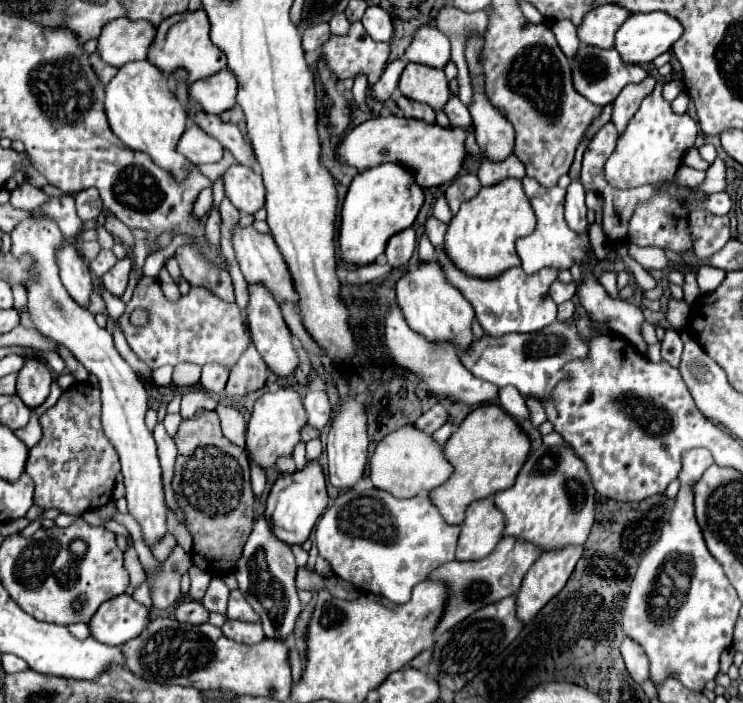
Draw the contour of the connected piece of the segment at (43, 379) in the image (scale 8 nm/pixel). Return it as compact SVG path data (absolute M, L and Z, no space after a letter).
M27 354L25 364L17 372L17 396L29 408L37 408L49 396L53 372L37 354Z

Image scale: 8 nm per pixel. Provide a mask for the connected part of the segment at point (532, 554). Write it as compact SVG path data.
M513 536L503 538L497 548L483 560L475 560L475 562L461 562L461 560L453 560L443 564L441 568L437 568L437 572L433 572L429 578L441 580L449 586L449 606L445 608L445 616L439 622L437 634L443 634L445 630L449 630L453 624L461 622L463 618L467 618L469 614L477 612L479 608L493 604L505 596L517 594L521 580L525 578L527 570L531 568L531 564L541 556L539 548L527 540L519 540Z

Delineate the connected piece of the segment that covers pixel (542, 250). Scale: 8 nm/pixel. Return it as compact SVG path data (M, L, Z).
M523 178L523 190L529 198L529 204L537 216L537 228L533 230L533 234L517 240L517 254L521 258L521 268L529 274L545 268L545 266L555 266L561 270L571 268L573 260L581 262L583 254L591 250L587 234L585 236L577 236L571 232L571 228L565 224L565 216L563 216L563 206L565 206L565 190L555 186L551 190L541 188L533 178Z

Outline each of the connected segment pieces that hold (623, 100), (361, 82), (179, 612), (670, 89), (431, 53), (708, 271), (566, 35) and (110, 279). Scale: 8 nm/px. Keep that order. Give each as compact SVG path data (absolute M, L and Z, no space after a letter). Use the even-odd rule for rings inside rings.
M647 76L643 82L637 82L637 84L629 84L625 86L619 96L615 98L615 102L611 104L613 106L613 124L617 126L619 134L625 130L627 122L631 120L633 112L637 110L637 104L653 90L653 84L655 84L655 78L653 76Z
M359 74L355 78L355 84L353 84L353 96L355 96L355 102L359 104L361 110L367 110L367 106L365 106L365 90L367 90L367 78L363 74Z
M185 600L177 610L175 610L175 618L179 622L185 624L205 624L209 620L209 612L205 610L205 606L201 602L195 600Z
M671 80L671 82L665 82L665 86L663 86L663 98L667 100L667 102L673 102L679 94L681 94L681 80Z
M431 24L421 26L409 48L405 50L407 62L417 62L433 68L443 68L449 62L449 40L445 34L441 34Z
M699 266L697 268L697 282L703 294L713 292L713 288L717 288L717 284L721 284L721 280L725 278L725 270L715 268L715 266Z
M559 20L559 22L555 22L551 26L551 30L553 30L553 34L555 34L555 38L557 38L559 48L563 50L563 54L567 58L575 56L575 52L577 52L577 48L579 48L581 42L577 38L577 28L573 26L573 22L571 20Z
M131 258L117 260L117 264L101 278L101 280L103 280L103 286L105 286L113 296L121 296L121 292L125 292L125 286L127 286L129 272L131 272Z

